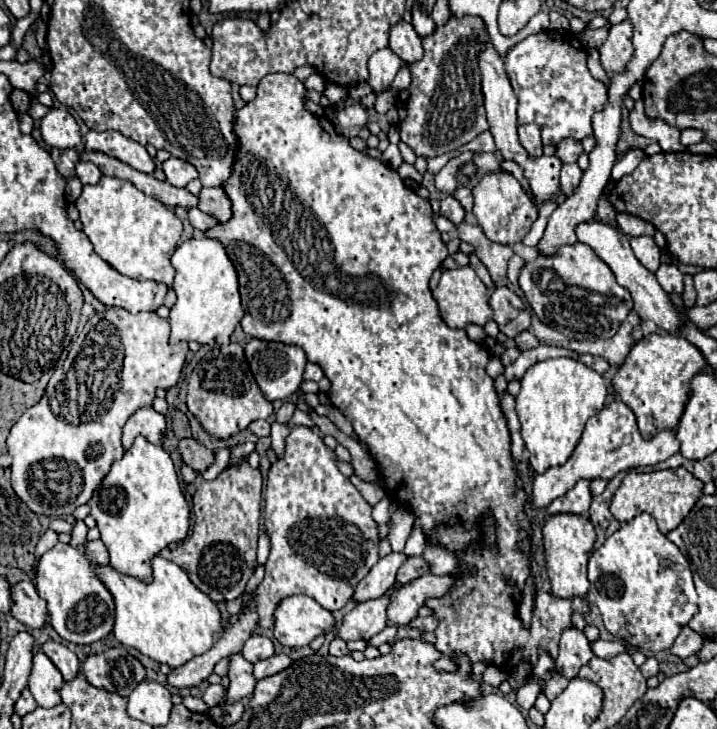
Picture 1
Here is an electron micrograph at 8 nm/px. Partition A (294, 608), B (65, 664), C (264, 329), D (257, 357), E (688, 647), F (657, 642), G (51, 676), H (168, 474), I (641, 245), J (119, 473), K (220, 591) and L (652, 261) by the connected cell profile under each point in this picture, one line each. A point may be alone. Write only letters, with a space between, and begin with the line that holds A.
A
B
C
D
E
F
G
H J
I L
K

